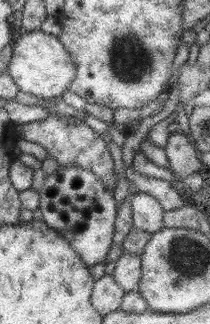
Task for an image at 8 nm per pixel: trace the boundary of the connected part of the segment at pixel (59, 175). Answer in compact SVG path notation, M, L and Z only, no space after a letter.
M59 164L58 169L45 176L39 192L42 220L72 245L76 254L91 267L106 263L115 231L116 201L112 191L93 171L76 164Z

